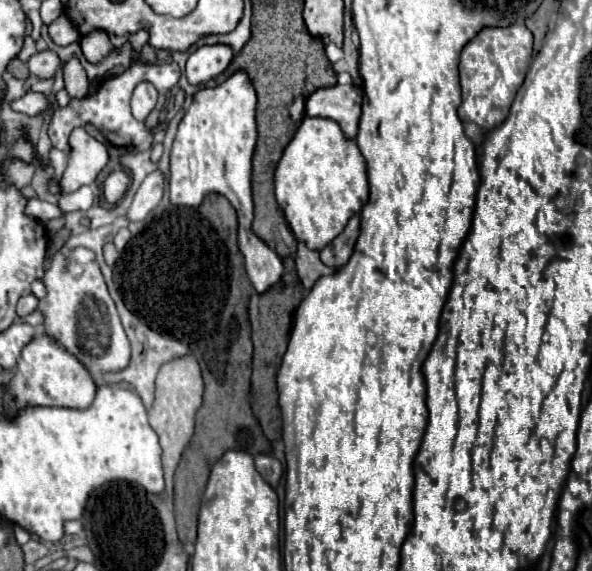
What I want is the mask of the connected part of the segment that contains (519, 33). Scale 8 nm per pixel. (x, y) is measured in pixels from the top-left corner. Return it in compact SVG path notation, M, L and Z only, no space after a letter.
M511 24L507 28L485 26L479 34L465 44L459 60L459 80L463 102L459 106L459 118L473 122L479 128L493 130L501 126L509 116L509 106L527 74L531 64L533 34L525 24Z

